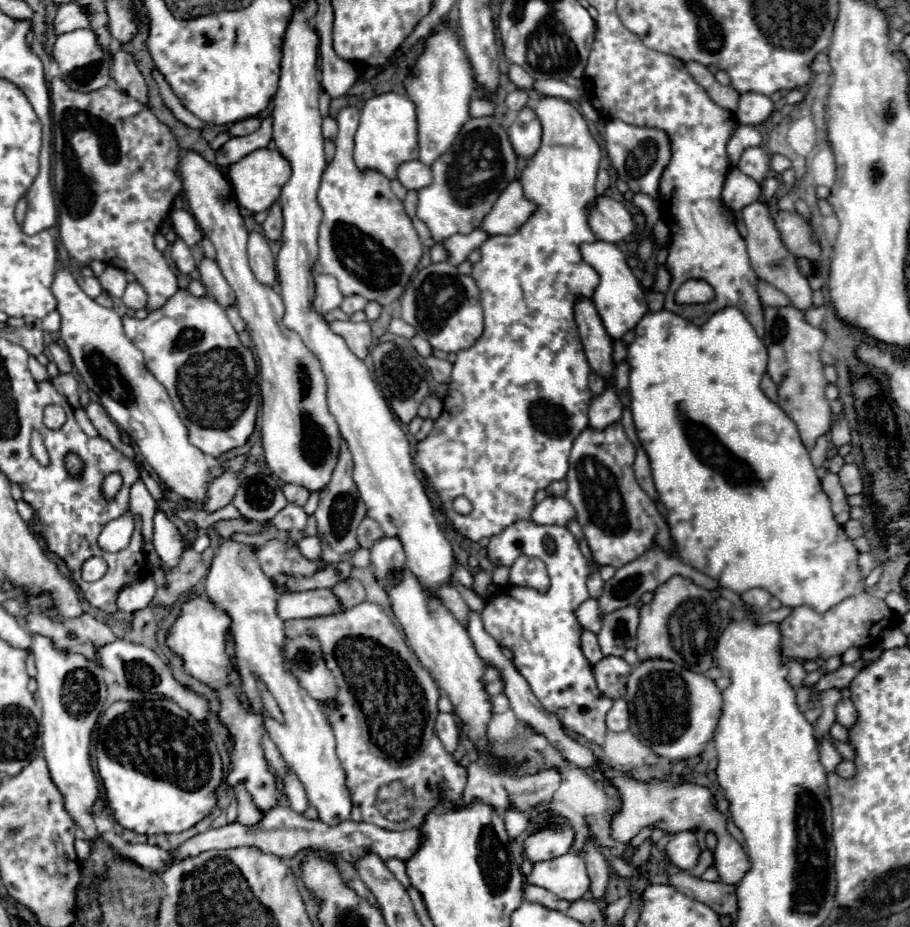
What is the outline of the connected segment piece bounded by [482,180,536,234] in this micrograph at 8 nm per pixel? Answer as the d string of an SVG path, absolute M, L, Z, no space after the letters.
M512 180L500 194L492 212L484 218L482 230L488 234L514 234L534 212L536 204L522 194L522 184Z

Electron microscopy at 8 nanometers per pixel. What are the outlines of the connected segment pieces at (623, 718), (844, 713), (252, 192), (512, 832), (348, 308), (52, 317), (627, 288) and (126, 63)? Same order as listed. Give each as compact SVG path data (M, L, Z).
M622 698L614 700L614 706L606 714L606 728L612 732L626 732L628 730L628 706Z
M846 696L836 704L836 722L846 728L854 726L854 722L856 722L856 708L854 708L852 700Z
M258 148L252 154L244 156L240 162L232 164L228 168L228 174L230 174L230 182L232 182L234 190L236 190L238 204L244 206L250 212L264 212L278 200L282 186L290 180L292 170L290 170L288 160L278 150Z
M510 808L510 810L504 812L504 822L506 822L510 838L520 836L528 828L528 824L530 824L530 820L520 810L514 810L514 808Z
M348 296L348 298L342 300L340 308L342 308L342 312L346 312L346 314L350 316L350 314L354 314L354 312L358 312L358 310L364 310L366 302L368 302L368 300L364 300L362 296Z
M54 310L54 312L50 312L42 322L40 322L40 326L46 330L46 332L50 332L50 334L56 334L58 330L60 330L60 314Z
M596 240L596 242L582 244L580 252L582 252L584 262L590 264L598 272L598 276L600 276L600 284L598 284L598 288L592 294L592 302L594 302L594 306L596 306L600 318L602 318L602 324L604 324L606 332L614 340L618 340L628 330L636 328L636 324L648 312L646 298L644 298L644 290L642 290L640 282L634 278L634 274L630 272L628 264L624 260L624 254L622 254L622 250L616 244Z
M118 48L112 54L112 66L110 66L110 76L112 82L126 94L130 94L132 98L140 100L142 104L148 100L148 90L146 90L146 82L144 76L140 74L136 60L132 58L130 52Z

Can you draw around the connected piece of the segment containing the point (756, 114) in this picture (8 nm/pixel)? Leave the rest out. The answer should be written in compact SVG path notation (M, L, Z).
M756 92L740 94L740 106L736 110L736 118L740 124L748 126L762 124L772 112L774 112L774 102L768 96Z

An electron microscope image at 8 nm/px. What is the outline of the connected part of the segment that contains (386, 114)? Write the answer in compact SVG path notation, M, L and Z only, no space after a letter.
M394 92L370 98L362 108L360 126L356 132L354 160L360 170L376 170L386 178L396 178L400 164L418 158L418 134L416 134L416 108L408 96Z

